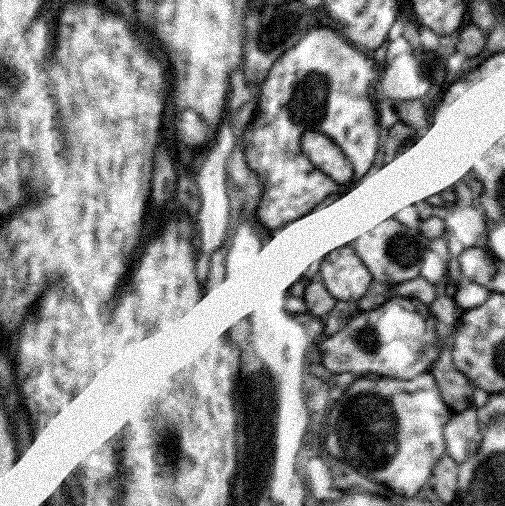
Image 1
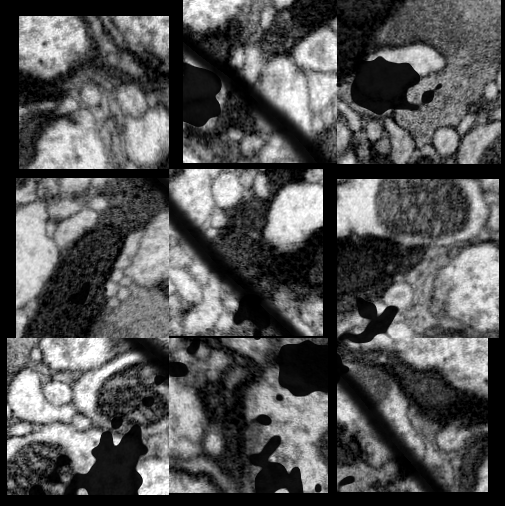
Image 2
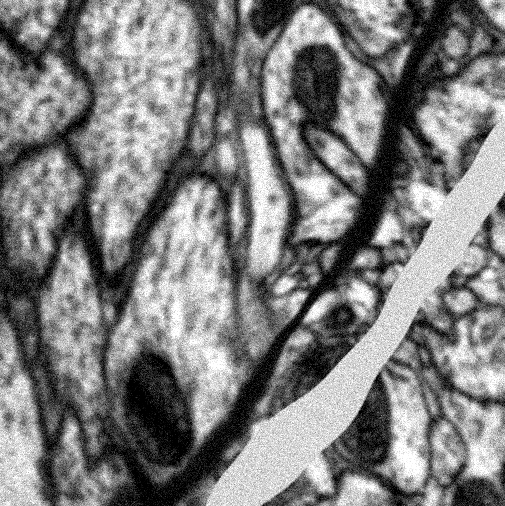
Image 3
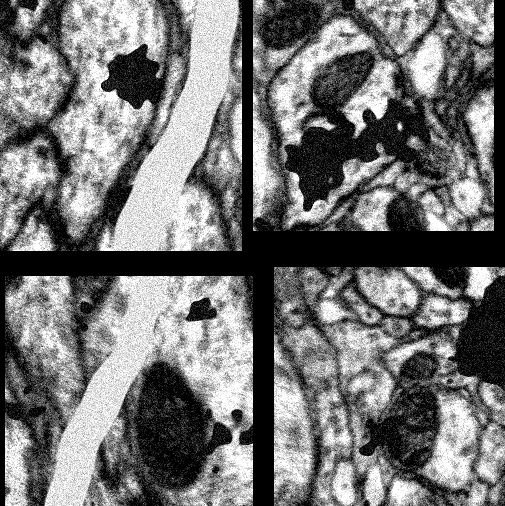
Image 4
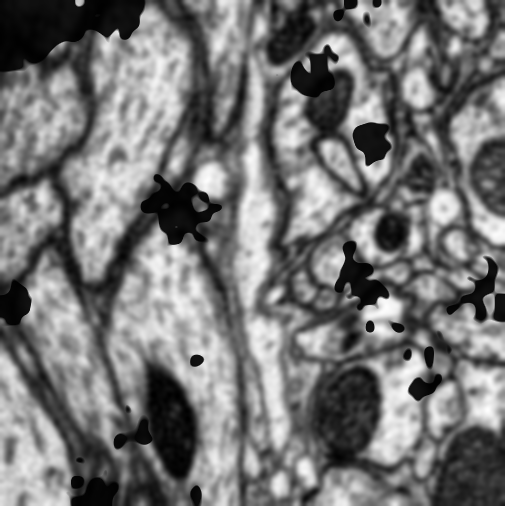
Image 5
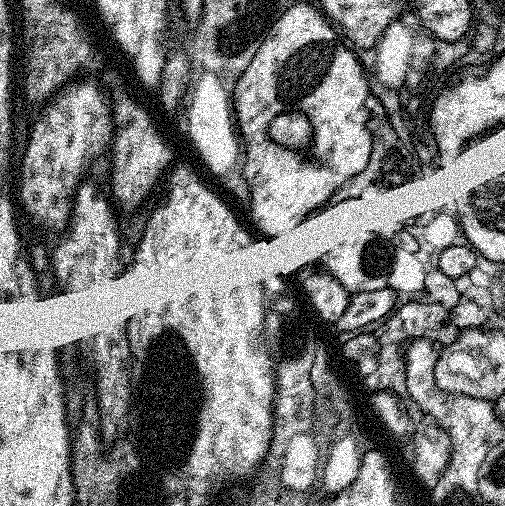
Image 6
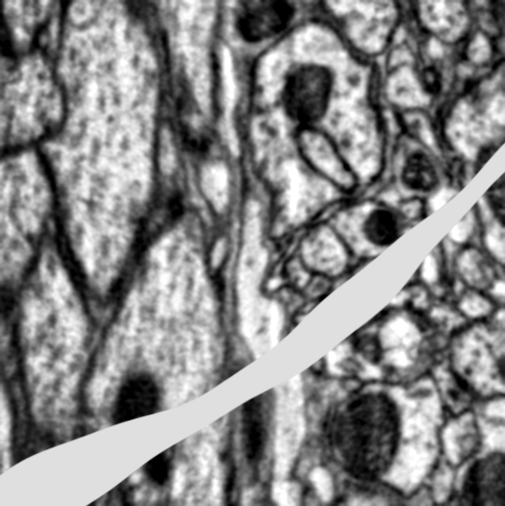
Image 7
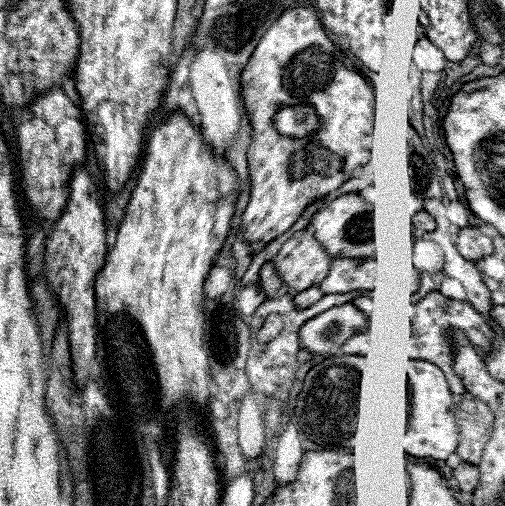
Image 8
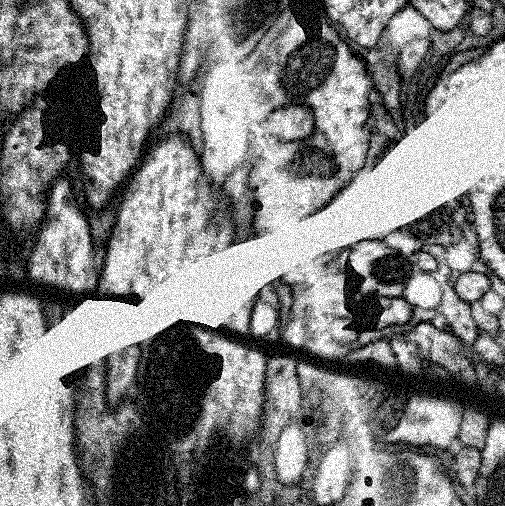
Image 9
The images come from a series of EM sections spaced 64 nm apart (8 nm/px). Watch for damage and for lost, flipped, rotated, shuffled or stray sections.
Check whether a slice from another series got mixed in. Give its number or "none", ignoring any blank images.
2

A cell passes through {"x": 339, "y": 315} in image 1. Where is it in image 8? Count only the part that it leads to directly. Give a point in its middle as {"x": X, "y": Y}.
{"x": 309, "y": 297}

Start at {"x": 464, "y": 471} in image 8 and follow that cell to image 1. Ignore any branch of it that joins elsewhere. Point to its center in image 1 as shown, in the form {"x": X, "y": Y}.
{"x": 445, "y": 476}

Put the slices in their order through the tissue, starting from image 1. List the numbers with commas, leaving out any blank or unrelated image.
1, 7, 5, 3, 4, 6, 9, 8

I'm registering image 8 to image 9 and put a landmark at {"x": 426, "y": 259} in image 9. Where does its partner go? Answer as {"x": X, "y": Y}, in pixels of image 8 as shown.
{"x": 427, "y": 217}

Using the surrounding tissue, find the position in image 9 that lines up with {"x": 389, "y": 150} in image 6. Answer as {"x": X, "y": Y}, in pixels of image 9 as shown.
{"x": 387, "y": 145}

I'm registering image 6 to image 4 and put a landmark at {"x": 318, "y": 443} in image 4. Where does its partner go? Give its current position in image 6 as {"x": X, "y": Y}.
{"x": 270, "y": 432}

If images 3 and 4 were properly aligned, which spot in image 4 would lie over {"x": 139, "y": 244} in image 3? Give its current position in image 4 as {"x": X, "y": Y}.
{"x": 99, "y": 239}

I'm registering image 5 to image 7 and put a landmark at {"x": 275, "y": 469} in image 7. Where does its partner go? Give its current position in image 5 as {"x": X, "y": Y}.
{"x": 271, "y": 463}

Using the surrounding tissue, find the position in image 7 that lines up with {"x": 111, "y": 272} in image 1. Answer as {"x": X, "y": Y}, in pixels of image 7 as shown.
{"x": 112, "y": 276}

